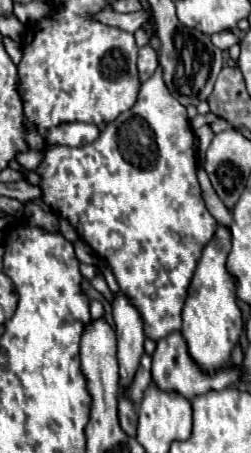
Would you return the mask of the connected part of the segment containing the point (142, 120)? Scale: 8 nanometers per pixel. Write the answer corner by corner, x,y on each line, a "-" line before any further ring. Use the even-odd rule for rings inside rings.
157,66
153,78
141,84
137,102
125,114
105,124
95,142
79,148
47,146
35,170
39,174
41,200
57,210
61,218
69,220
79,236
91,246
93,254
109,264
121,292
127,296
129,304
137,308
145,336
151,340
161,340
173,330
181,330
181,308
197,260
217,230
217,222
205,208
195,176
197,160
193,154
193,140
195,136
185,106
169,94
161,66

